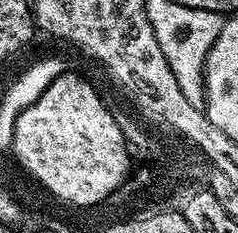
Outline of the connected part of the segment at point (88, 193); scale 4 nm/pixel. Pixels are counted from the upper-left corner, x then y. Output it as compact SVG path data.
M61 75L51 87L45 89L35 104L20 113L17 124L17 152L21 154L23 163L28 163L31 171L36 172L39 179L44 179L47 187L52 187L59 195L67 196L67 199L75 199L75 203L91 204L96 197L108 195L123 179L121 173L127 167L127 154L117 125L104 114L103 107L97 105L98 101L95 94L79 82L79 76Z

